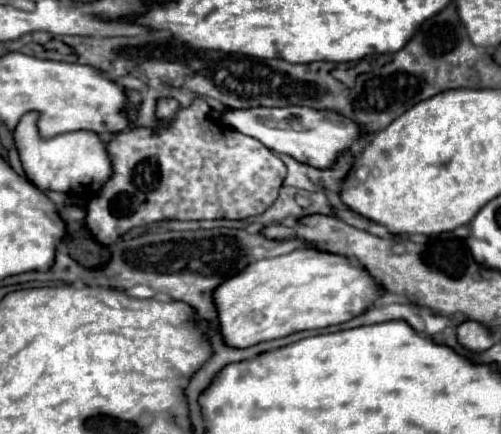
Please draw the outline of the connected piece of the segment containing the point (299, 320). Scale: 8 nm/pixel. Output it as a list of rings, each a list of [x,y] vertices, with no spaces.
[[[300,248],[284,256],[248,264],[248,268],[216,286],[212,300],[224,342],[230,348],[250,348],[300,330],[342,324],[362,314],[382,294],[384,290],[374,284],[370,274],[354,266],[346,256]]]

